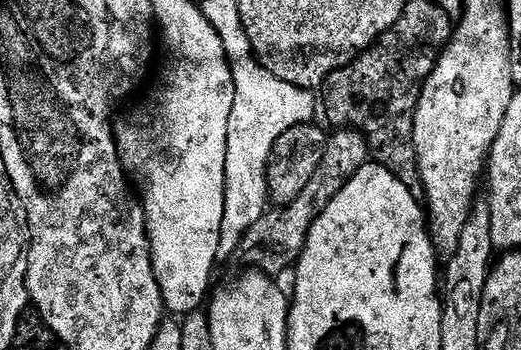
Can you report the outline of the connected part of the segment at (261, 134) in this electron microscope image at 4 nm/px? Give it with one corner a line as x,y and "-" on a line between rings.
280,79
266,81
262,93
234,93
232,115
228,119
226,143
226,202
224,223
220,227
219,258
226,259
239,250
242,237
268,212
266,192
266,163
270,149
288,131
297,125
313,122
315,94

